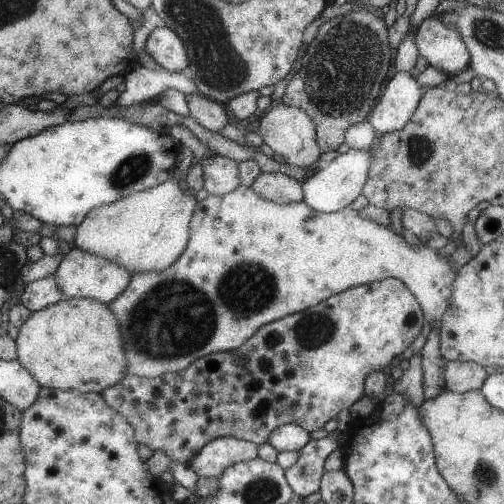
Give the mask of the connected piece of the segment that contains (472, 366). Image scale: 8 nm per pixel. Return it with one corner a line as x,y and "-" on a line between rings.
446,361
444,366
445,389
459,394
480,389
490,373
475,362

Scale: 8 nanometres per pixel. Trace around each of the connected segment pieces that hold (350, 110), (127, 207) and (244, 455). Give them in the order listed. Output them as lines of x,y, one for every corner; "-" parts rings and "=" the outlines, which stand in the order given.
365,10
347,12
327,19
319,25
315,37
307,45
296,68
291,73
279,102
301,109
313,121
316,141
321,152
335,150
343,142
343,132
357,122
365,120
367,112
375,104
381,84
391,64
391,50
387,46
387,28
381,18
=
190,148
177,152
177,166
169,178
155,188
142,190
111,204
101,204
87,214
81,224
76,226
71,245
99,258
123,266
131,273
161,272
172,264
188,245
189,222
196,209
194,194
181,191
177,178
183,178
193,160
=
219,437
207,442
189,464
198,477
219,478
233,463
257,457
257,445
233,437

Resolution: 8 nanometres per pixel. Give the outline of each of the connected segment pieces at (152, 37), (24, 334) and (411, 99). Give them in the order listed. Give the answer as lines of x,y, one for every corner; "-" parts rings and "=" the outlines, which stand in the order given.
155,27
151,30
144,42
144,50
167,72
183,72
187,66
184,42
167,27
=
89,297
63,299
37,312
30,312
29,318
23,322
15,338
18,363
41,387
95,394
100,394
109,386
115,386
117,382
125,378
127,360
125,360
124,344
119,344
119,342
124,342
124,340
119,340
119,330
117,330
113,312
103,302
=
396,71
367,120
377,135
395,132
412,118
420,98
419,84
409,76
409,72

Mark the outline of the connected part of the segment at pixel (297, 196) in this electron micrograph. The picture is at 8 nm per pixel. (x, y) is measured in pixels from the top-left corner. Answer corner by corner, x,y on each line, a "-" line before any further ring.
260,172
249,188
253,192
257,192
261,198
277,204
287,204
302,200
302,183
283,173

